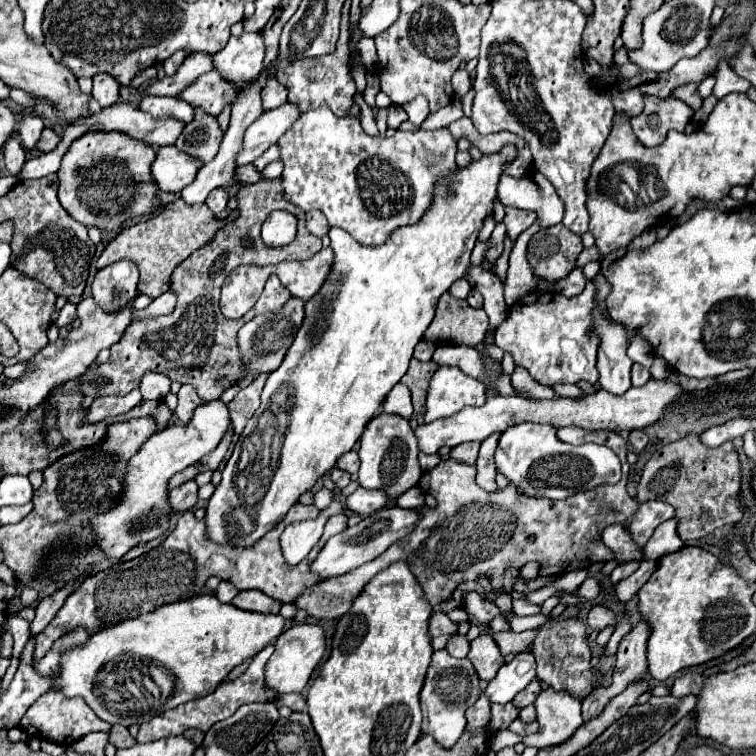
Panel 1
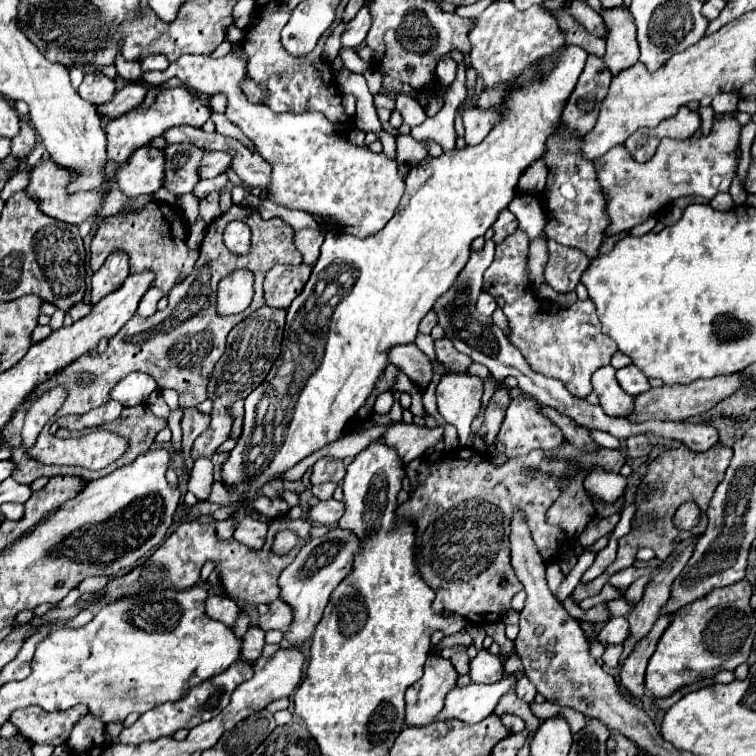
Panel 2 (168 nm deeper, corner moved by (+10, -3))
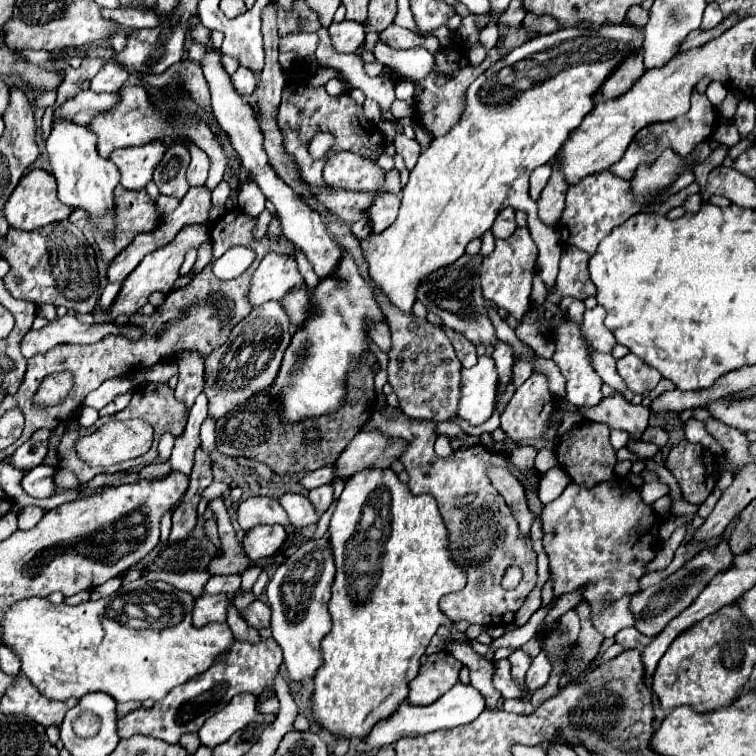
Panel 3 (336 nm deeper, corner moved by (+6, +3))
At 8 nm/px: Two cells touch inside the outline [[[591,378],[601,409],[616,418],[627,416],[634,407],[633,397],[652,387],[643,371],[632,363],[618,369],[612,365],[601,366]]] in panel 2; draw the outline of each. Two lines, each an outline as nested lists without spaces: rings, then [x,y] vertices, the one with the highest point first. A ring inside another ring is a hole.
[[[632,363],[630,366],[616,369],[616,378],[621,388],[631,397],[635,397],[652,387],[643,371]]]
[[[612,365],[601,366],[593,372],[592,389],[599,396],[601,409],[608,416],[620,418],[633,410],[633,397],[625,393],[616,378],[616,369]]]

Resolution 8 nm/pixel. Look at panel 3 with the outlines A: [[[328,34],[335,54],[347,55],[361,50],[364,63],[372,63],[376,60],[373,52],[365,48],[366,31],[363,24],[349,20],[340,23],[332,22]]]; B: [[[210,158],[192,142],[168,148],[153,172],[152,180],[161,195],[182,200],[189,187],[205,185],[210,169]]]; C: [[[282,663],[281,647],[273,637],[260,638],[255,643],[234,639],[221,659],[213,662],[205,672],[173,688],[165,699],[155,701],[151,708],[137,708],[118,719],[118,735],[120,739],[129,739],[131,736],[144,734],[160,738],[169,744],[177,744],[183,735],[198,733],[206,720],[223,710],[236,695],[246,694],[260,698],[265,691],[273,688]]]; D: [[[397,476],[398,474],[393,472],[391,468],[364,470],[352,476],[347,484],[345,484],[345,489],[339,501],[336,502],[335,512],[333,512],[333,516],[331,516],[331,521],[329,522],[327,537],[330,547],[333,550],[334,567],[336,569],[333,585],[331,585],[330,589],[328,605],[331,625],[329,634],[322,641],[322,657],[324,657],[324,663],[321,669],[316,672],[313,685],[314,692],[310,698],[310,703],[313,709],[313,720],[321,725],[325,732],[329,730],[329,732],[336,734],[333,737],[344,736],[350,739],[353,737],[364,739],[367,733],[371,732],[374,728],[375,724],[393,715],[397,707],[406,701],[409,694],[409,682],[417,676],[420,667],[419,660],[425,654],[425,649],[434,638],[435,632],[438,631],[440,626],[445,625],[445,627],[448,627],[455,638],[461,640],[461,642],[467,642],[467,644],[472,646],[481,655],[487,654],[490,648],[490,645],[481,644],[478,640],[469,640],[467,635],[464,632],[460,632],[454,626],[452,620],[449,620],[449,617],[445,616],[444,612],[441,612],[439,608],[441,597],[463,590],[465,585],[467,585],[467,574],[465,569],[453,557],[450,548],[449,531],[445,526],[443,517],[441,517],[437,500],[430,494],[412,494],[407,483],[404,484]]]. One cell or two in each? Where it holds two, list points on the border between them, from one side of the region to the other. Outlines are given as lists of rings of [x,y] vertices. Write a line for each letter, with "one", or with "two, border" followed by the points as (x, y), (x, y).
A: one
B: two, border (187, 144), (190, 159), (185, 169), (185, 178), (189, 186)
C: one
D: one

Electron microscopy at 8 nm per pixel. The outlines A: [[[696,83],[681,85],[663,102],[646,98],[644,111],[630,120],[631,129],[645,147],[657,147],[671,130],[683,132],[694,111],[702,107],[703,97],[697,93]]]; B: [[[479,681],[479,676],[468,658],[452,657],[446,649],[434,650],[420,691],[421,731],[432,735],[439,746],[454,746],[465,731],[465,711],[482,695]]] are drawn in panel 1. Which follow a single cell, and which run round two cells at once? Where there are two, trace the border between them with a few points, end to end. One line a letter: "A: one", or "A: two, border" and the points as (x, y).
A: two, border (672, 96), (683, 100), (694, 110)
B: one

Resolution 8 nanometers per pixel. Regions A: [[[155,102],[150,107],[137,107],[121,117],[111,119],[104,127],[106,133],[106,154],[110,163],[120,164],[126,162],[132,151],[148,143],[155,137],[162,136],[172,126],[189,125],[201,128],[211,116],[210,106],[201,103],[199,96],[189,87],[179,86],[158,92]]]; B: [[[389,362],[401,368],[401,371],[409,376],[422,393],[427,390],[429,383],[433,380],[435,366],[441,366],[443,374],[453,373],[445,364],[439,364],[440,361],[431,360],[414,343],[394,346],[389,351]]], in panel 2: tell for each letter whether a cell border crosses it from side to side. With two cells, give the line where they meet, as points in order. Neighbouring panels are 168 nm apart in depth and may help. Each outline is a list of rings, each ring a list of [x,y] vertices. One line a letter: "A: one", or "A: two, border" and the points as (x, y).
A: one
B: one

